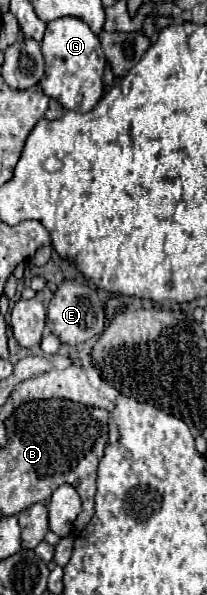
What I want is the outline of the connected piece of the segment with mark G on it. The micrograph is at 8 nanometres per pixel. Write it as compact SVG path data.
M60 17L46 25L42 53L46 61L46 73L40 79L42 91L58 101L64 109L86 113L102 97L102 73L106 67L106 57L100 47L100 39L90 31L90 27L78 17Z

